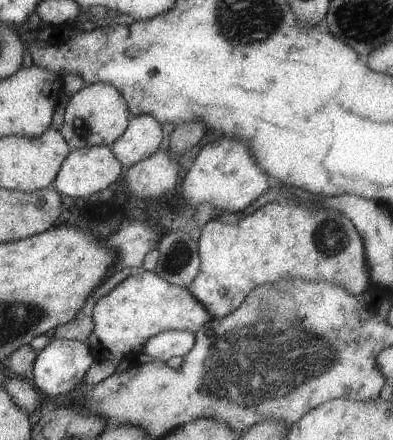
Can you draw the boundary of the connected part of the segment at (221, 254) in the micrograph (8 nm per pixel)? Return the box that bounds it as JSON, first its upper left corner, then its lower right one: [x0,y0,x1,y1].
[185,198,370,318]

